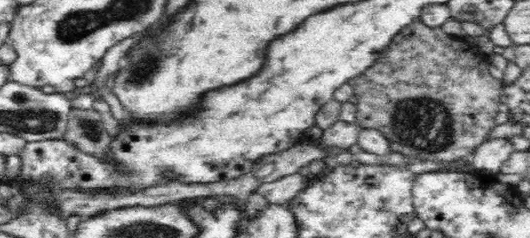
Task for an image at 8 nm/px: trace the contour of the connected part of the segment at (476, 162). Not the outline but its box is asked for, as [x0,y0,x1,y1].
[472,139,514,175]

